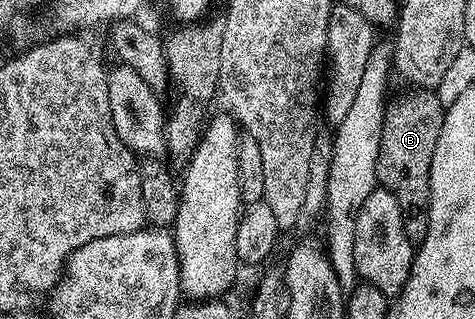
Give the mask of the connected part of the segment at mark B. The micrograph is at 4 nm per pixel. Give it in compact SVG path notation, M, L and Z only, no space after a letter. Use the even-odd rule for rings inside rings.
M403 89L399 96L386 104L381 129L381 149L377 153L377 183L384 187L393 197L397 197L397 205L403 211L405 237L409 237L412 245L425 241L425 233L429 229L429 201L431 200L431 166L433 165L433 149L437 149L437 137L441 137L443 112L445 105L438 94L431 89Z

